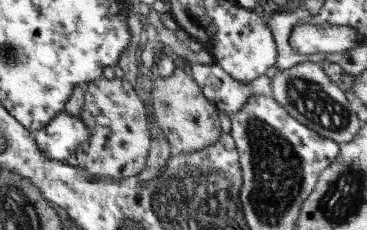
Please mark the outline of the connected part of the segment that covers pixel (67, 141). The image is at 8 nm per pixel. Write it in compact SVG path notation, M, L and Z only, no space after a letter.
M57 113L41 130L31 132L39 152L47 159L65 160L73 155L90 132L78 117Z

